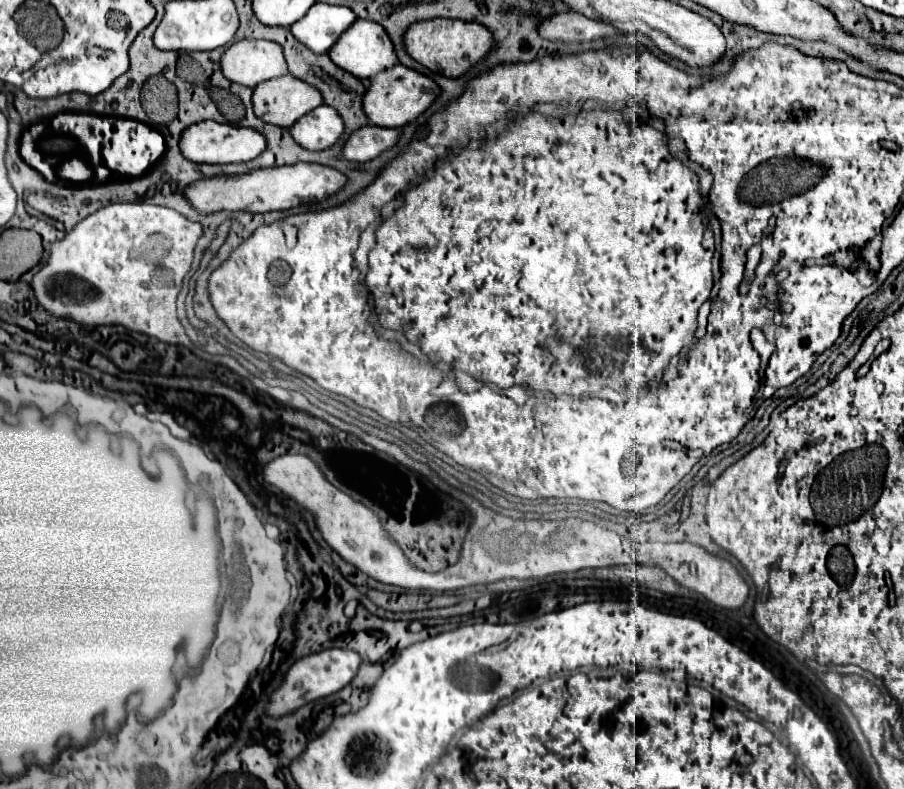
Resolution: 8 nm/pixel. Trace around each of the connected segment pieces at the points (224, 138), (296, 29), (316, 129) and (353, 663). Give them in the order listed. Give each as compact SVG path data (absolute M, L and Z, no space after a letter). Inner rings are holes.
M200 121L184 131L184 137L180 139L180 149L184 151L184 157L188 157L188 161L226 165L226 163L248 163L260 157L268 149L268 141L264 139L262 133L250 127L236 127L228 123L216 123L216 121Z
M316 3L308 11L304 21L290 27L292 35L308 45L314 53L328 53L334 43L346 33L358 17L348 7L334 7L326 3Z
M328 105L316 107L312 113L306 113L296 125L292 125L292 137L310 151L324 151L338 143L346 125L340 113Z
M326 649L326 651L320 651L320 653L314 653L310 657L302 657L298 659L290 671L286 673L282 685L278 687L278 691L272 695L266 711L268 715L272 717L282 717L286 713L292 713L296 711L298 707L310 703L310 701L316 701L316 699L322 699L322 697L328 697L332 693L338 693L340 689L344 689L346 685L352 683L352 679L356 677L358 669L362 665L362 659L356 651L352 649Z

